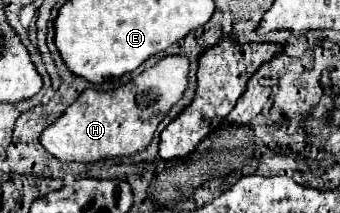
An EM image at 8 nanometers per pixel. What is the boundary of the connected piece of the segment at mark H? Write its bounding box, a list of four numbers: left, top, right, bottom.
[40,56,188,162]

